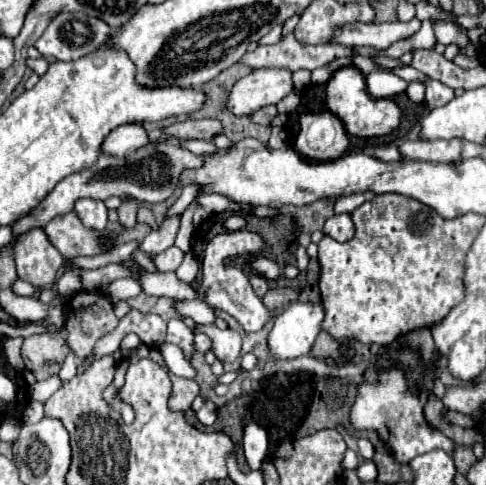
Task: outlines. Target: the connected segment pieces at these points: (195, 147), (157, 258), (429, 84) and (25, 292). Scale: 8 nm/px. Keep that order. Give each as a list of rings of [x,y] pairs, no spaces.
[[[188,141],[188,143],[184,143],[184,147],[190,149],[192,153],[196,153],[196,155],[202,155],[202,157],[214,155],[218,151],[218,147],[212,141]]]
[[[168,247],[160,255],[150,255],[158,271],[176,271],[184,259],[184,253],[178,247]]]
[[[434,79],[426,81],[426,105],[430,109],[442,107],[452,99],[454,99],[454,91],[448,85],[444,85],[440,81],[434,81]]]
[[[18,279],[18,281],[12,285],[12,291],[14,291],[16,295],[22,295],[22,297],[30,297],[30,295],[34,295],[38,289],[40,289],[40,287],[34,287],[32,283],[22,281],[22,279]]]

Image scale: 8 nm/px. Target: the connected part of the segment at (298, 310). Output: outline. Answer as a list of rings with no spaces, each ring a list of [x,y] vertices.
[[[292,301],[274,319],[274,327],[268,333],[268,349],[272,357],[280,361],[296,359],[308,355],[316,335],[320,333],[320,323],[324,319],[322,305],[312,305]]]

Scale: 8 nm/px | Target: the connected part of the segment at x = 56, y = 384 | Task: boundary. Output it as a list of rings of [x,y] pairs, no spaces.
[[[52,375],[52,377],[44,379],[44,381],[34,383],[34,385],[30,387],[30,395],[32,395],[32,399],[36,399],[36,401],[46,401],[56,389],[60,389],[60,385],[62,385],[62,381],[60,381],[56,375]]]

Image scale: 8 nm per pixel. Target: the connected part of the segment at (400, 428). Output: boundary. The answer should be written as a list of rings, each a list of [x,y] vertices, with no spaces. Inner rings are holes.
[[[388,369],[380,371],[378,383],[362,383],[358,385],[358,397],[350,411],[350,421],[356,429],[376,429],[384,443],[392,449],[394,459],[398,463],[408,463],[412,457],[422,455],[432,449],[444,449],[448,453],[454,451],[454,441],[450,441],[444,433],[430,429],[430,425],[424,419],[422,407],[424,407],[426,395],[424,393],[412,393],[408,389],[408,383],[404,379],[402,369]]]

